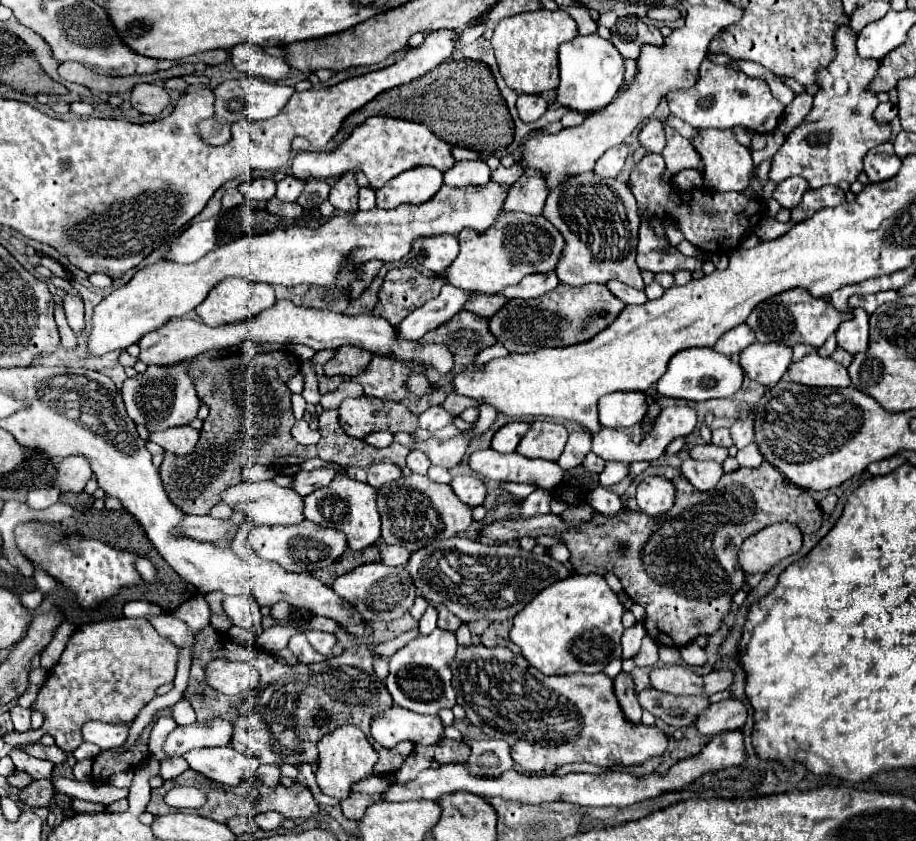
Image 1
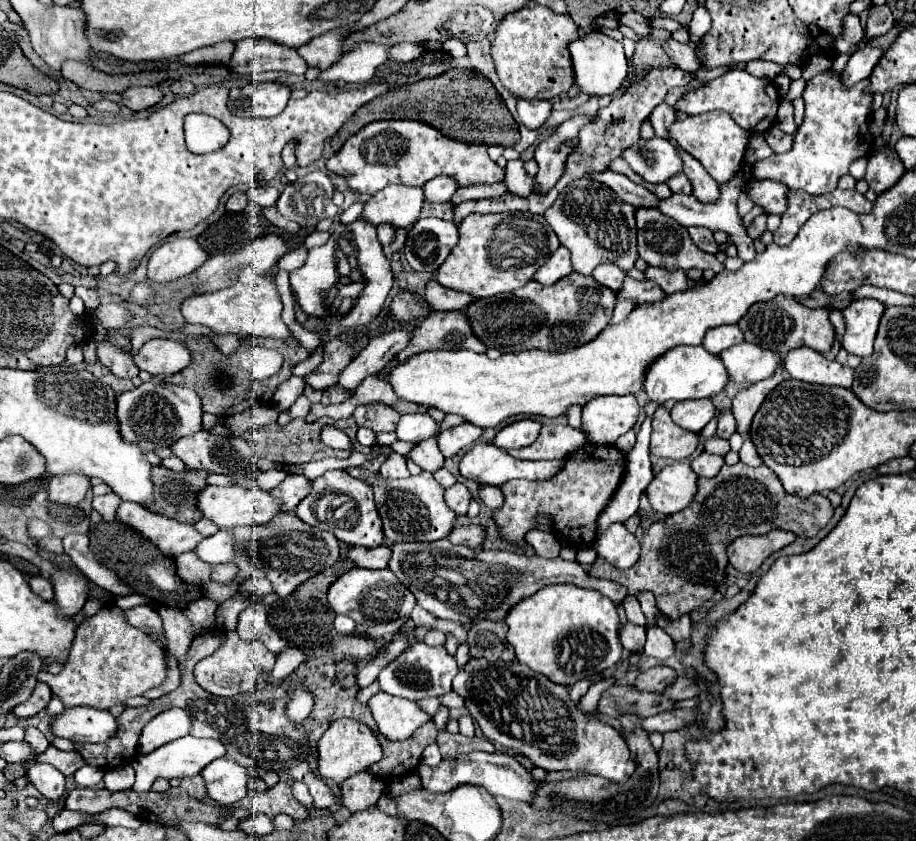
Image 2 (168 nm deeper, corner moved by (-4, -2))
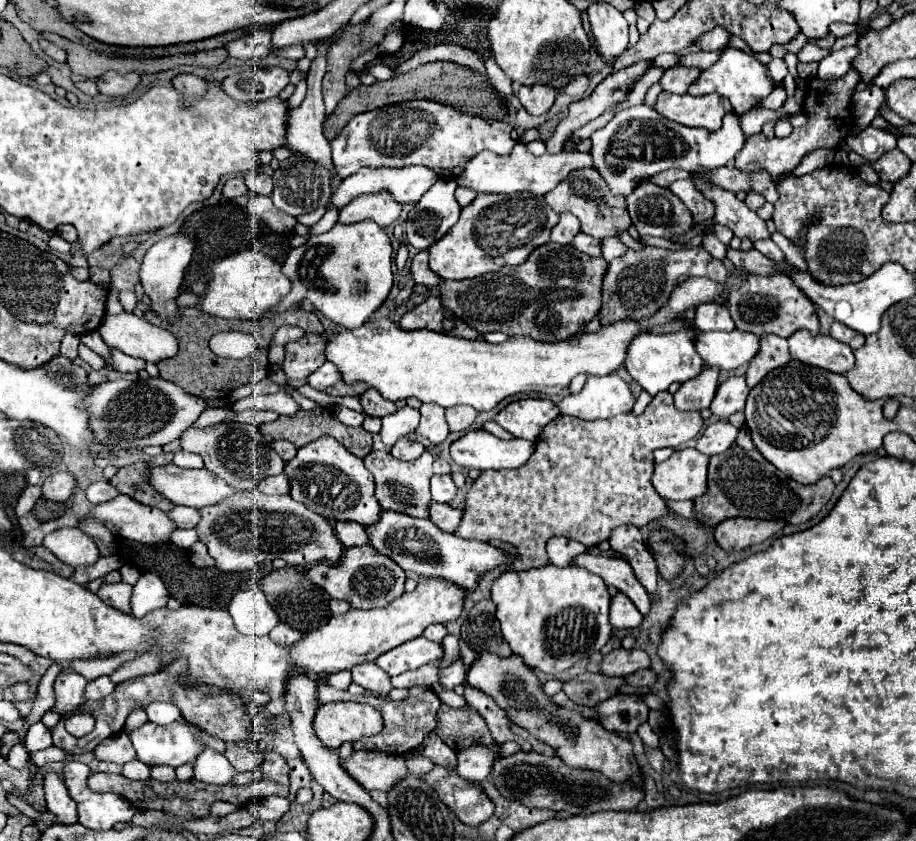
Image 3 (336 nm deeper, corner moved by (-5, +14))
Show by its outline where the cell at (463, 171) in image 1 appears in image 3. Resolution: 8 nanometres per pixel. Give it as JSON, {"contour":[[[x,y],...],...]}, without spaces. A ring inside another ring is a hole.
{"contour":[[[403,166],[403,168],[361,168],[359,172],[351,174],[349,178],[341,180],[341,184],[335,188],[335,192],[331,194],[331,206],[341,210],[343,206],[347,206],[355,196],[361,194],[375,194],[375,192],[387,192],[393,196],[395,202],[399,202],[401,206],[405,204],[413,204],[419,202],[419,198],[437,182],[437,174],[429,168],[423,166]]]}

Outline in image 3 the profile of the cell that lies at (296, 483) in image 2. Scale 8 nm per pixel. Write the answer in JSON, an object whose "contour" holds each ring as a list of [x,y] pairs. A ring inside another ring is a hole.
{"contour":[[[277,474],[261,480],[257,484],[257,490],[263,494],[289,494],[289,480],[285,474]]]}

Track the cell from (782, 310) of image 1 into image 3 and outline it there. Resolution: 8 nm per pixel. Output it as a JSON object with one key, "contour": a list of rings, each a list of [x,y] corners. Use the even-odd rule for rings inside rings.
{"contour":[[[781,272],[769,276],[751,274],[739,288],[731,288],[727,296],[727,308],[735,322],[737,330],[747,330],[757,336],[777,334],[781,338],[789,338],[797,330],[809,330],[811,334],[819,334],[819,320],[813,302],[795,288],[793,280]]]}

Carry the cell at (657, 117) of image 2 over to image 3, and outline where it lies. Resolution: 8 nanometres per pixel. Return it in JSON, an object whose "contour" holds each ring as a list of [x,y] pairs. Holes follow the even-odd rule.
{"contour":[[[675,66],[675,68],[667,68],[663,78],[661,78],[661,86],[663,90],[675,92],[675,94],[685,94],[687,88],[699,78],[703,70],[699,66]]]}

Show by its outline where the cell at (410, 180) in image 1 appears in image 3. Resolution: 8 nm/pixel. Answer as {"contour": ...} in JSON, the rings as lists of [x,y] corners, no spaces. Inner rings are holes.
{"contour":[[[385,192],[379,194],[367,194],[367,196],[357,196],[351,204],[341,208],[337,222],[339,224],[355,224],[363,220],[373,220],[381,228],[389,226],[395,222],[401,214],[401,204],[391,200]]]}

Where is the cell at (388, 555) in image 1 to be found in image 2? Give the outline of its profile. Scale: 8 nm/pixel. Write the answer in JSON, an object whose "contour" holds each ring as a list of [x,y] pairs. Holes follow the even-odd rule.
{"contour":[[[380,544],[376,548],[350,548],[348,558],[362,568],[386,568],[390,560],[390,544]]]}

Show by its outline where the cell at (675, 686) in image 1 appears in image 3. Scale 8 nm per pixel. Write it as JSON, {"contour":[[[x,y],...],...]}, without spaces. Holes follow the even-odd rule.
{"contour":[[[617,648],[617,650],[611,650],[609,654],[603,656],[601,660],[601,672],[605,676],[627,676],[635,670],[641,670],[641,668],[649,668],[649,656],[639,650],[639,648],[631,648],[631,650],[625,650],[625,648]]]}

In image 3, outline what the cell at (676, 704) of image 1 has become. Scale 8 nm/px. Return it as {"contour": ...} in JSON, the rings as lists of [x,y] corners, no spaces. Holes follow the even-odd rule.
{"contour":[[[579,674],[571,680],[563,682],[563,692],[569,696],[569,700],[573,700],[575,704],[581,706],[595,706],[601,700],[607,700],[609,696],[615,696],[615,692],[619,692],[619,688],[623,686],[623,678],[611,678],[605,674]]]}

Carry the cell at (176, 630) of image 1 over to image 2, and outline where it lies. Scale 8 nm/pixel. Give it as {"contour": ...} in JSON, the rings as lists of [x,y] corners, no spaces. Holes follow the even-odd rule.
{"contour":[[[140,606],[140,608],[132,608],[126,610],[126,618],[132,626],[148,632],[148,634],[164,634],[164,626],[162,626],[162,618],[158,616],[158,612],[150,606]]]}

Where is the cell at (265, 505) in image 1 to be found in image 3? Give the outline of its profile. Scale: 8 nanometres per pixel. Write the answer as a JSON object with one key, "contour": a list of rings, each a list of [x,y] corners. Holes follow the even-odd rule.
{"contour":[[[175,464],[151,468],[151,488],[155,488],[155,492],[173,504],[191,508],[217,504],[223,498],[235,494],[233,486],[209,470],[187,470]]]}

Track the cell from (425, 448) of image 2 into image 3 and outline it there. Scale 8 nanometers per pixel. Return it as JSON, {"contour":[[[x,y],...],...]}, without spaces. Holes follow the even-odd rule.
{"contour":[[[421,404],[419,412],[421,412],[421,424],[417,428],[417,436],[431,440],[433,446],[441,444],[449,434],[445,422],[445,408],[441,408],[439,404]]]}

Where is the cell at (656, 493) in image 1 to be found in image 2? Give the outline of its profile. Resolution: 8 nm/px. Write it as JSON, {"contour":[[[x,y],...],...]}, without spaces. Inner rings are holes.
{"contour":[[[674,462],[662,468],[646,488],[646,496],[652,508],[660,514],[676,514],[692,502],[696,494],[696,474],[690,464]]]}

